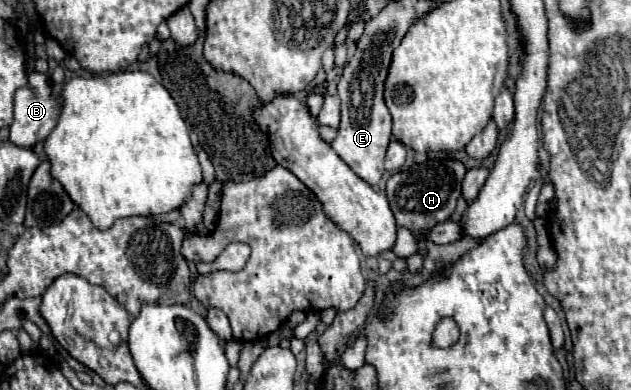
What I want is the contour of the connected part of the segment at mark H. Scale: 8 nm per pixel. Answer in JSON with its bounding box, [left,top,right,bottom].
[387,159,467,241]

